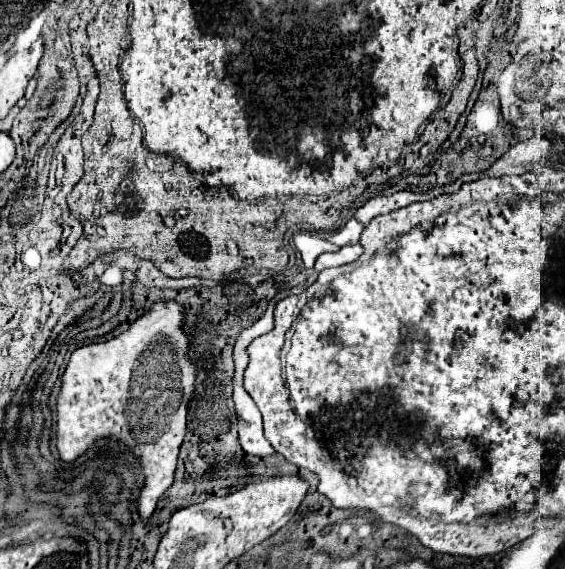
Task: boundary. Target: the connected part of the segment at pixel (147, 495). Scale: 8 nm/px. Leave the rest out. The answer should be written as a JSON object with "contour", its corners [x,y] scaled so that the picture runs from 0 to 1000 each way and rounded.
{"contour":[[[281,529],[211,592],[133,613],[101,698],[97,782],[112,812],[127,817],[175,768],[218,775],[235,800],[250,800],[257,845],[239,880],[253,916],[271,905],[281,873],[310,845],[317,786],[331,754],[331,719],[345,687],[349,645],[335,634],[324,554],[327,536]]]}

